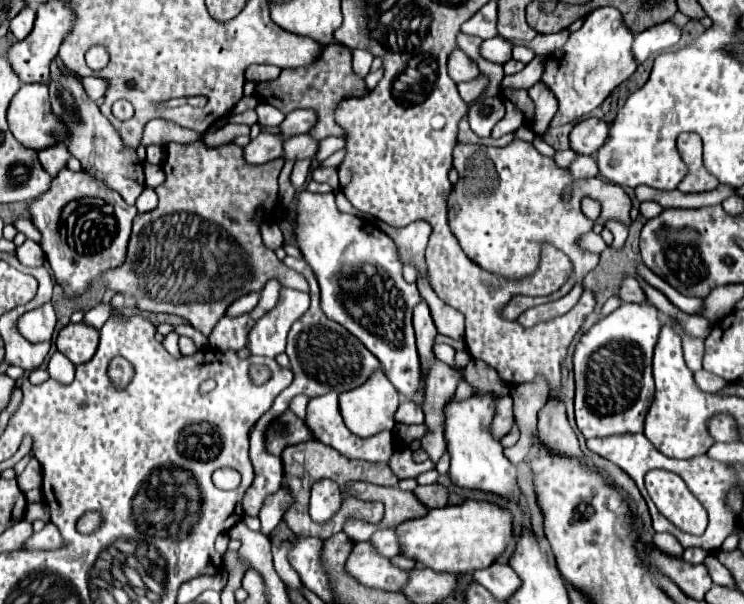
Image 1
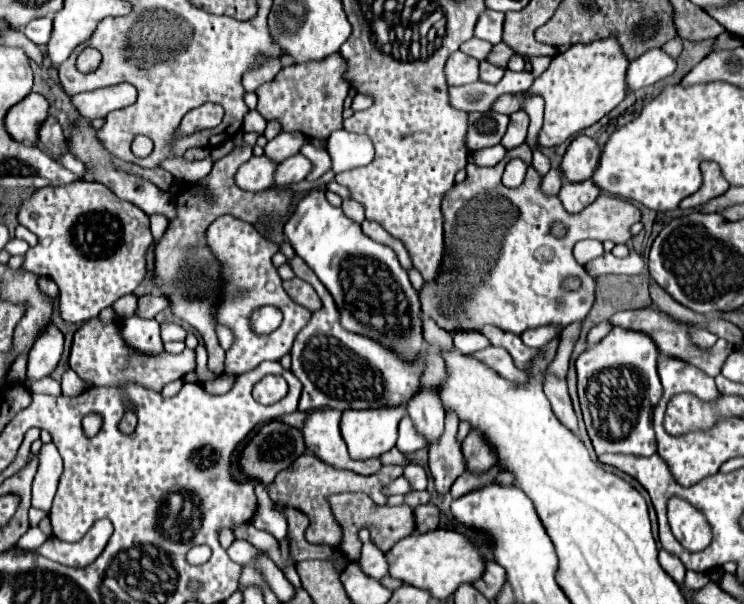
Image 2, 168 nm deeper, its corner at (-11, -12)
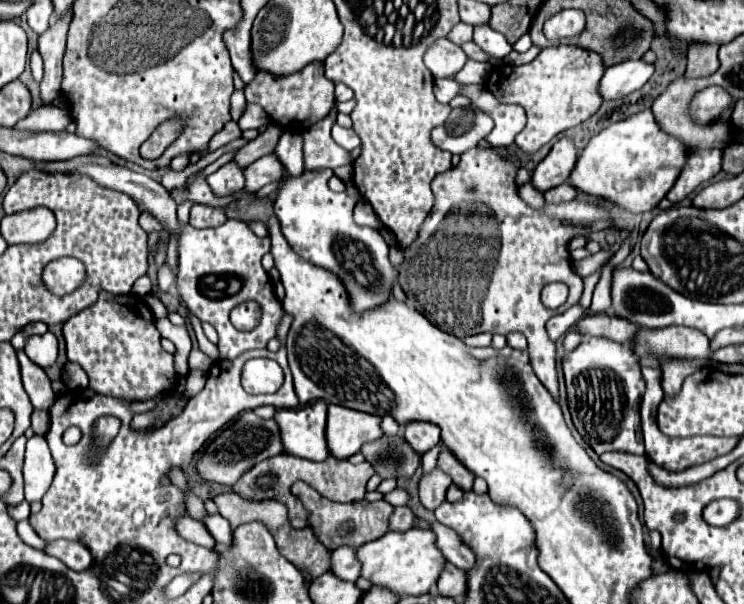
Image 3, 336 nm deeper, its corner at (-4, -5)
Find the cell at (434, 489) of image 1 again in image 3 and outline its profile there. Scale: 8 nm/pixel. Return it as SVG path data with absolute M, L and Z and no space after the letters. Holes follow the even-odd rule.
M395 507L389 517L389 529L391 531L409 531L413 527L413 511L409 507Z

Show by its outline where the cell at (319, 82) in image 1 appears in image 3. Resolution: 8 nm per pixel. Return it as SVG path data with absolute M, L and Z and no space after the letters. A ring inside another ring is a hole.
M317 61L317 63L307 65L305 69L297 71L295 75L281 77L281 79L271 77L267 73L257 73L257 77L245 87L245 97L249 103L261 105L265 109L265 113L277 125L305 129L305 127L321 121L323 117L327 117L327 113L335 105L333 89L335 89L335 83L323 75L323 63Z

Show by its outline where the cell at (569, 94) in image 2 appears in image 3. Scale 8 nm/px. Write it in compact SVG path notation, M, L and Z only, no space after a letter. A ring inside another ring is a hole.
M559 45L543 49L531 63L521 67L507 63L495 65L485 87L501 103L517 103L525 109L527 125L517 135L515 143L523 153L535 153L565 129L587 121L601 107L597 85L603 77L603 71L605 67L597 53L577 45Z

